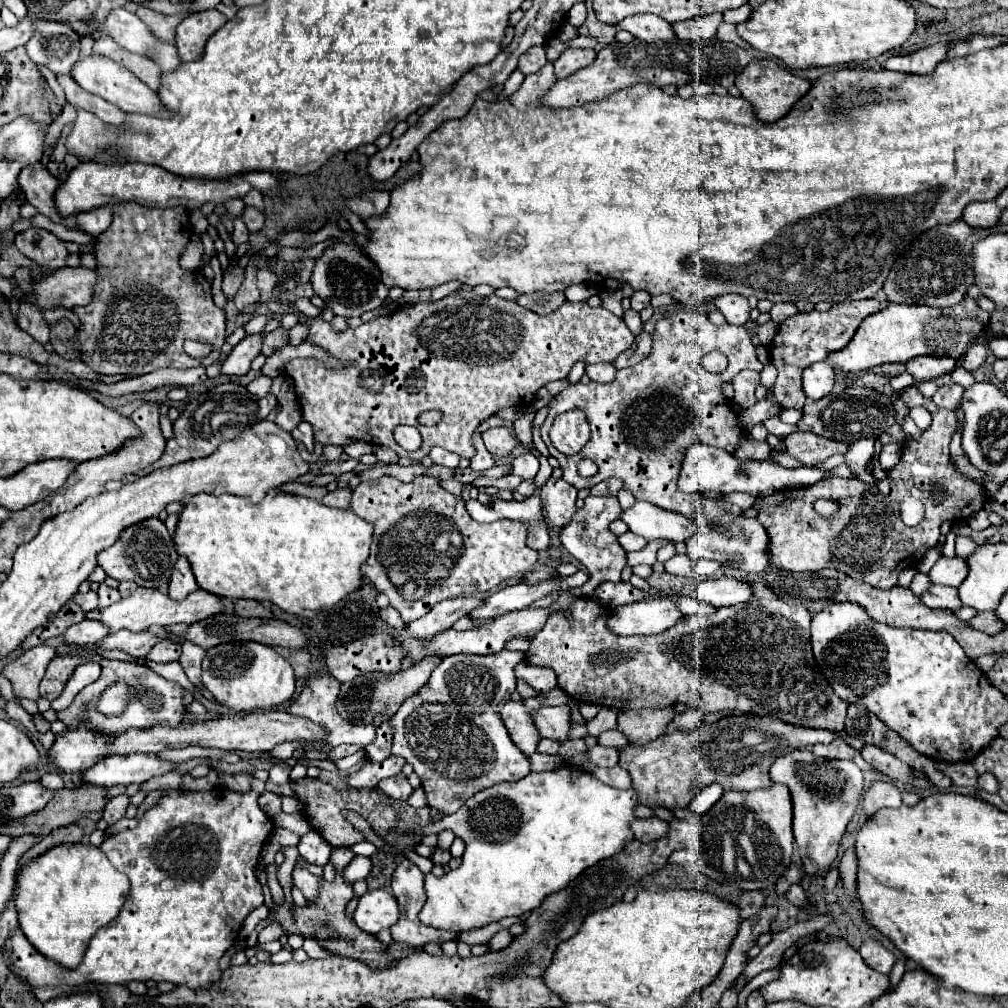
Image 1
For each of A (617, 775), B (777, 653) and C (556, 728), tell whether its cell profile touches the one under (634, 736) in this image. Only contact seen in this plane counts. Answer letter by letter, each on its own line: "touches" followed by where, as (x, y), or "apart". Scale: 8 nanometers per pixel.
A: apart
B: touches (645, 708)
C: apart

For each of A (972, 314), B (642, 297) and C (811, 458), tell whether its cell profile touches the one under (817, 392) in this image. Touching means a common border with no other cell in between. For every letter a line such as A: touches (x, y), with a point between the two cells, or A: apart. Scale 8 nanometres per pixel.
A: touches (831, 364)
B: apart
C: apart

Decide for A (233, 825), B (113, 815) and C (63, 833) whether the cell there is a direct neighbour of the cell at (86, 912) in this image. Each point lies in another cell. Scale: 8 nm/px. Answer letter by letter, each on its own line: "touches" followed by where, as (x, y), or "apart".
A: touches (95, 932)
B: apart
C: touches (51, 848)

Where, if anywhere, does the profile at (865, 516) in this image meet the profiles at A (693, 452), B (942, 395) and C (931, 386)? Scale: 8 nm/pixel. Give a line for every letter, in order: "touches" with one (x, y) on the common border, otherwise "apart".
A: touches (791, 488)
B: touches (941, 407)
C: touches (921, 392)

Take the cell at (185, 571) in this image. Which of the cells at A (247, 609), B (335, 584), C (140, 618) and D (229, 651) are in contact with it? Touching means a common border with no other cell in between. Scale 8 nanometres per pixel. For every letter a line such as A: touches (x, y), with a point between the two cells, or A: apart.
A: apart
B: touches (190, 569)
C: touches (183, 598)
D: apart

